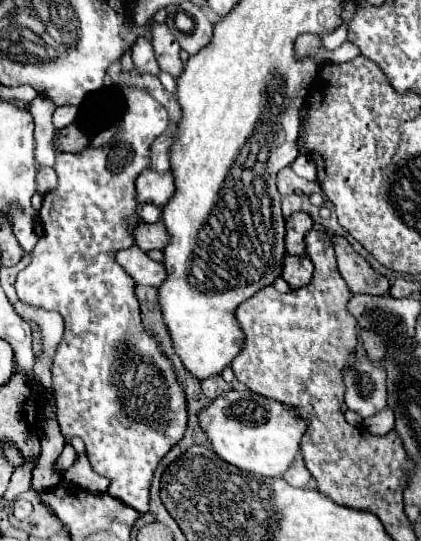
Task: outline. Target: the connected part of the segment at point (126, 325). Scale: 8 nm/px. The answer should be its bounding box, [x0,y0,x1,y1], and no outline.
[16,86,188,514]

